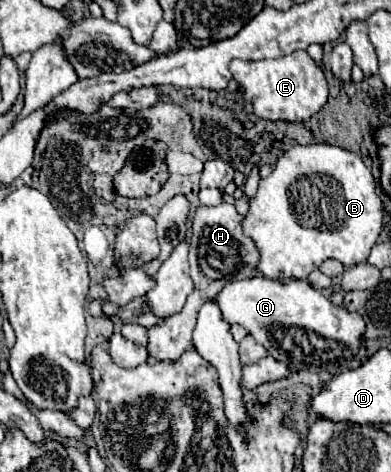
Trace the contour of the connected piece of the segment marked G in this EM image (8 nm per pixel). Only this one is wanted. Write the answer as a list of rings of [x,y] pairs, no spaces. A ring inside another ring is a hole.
[[[253,276],[249,280],[227,282],[215,296],[215,302],[219,304],[225,322],[243,326],[275,360],[297,370],[327,370],[335,374],[335,368],[339,370],[345,360],[357,356],[365,332],[365,322],[357,312],[333,306],[331,300],[307,280],[275,282],[263,276]]]

